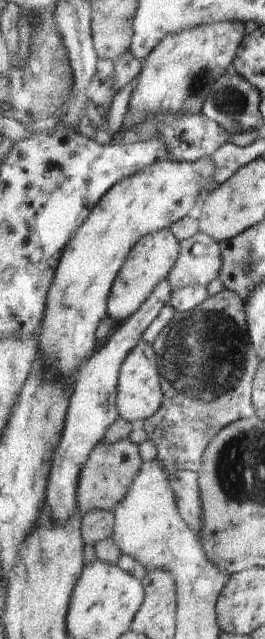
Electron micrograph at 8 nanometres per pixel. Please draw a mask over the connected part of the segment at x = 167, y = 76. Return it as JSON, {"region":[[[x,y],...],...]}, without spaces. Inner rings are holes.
{"region":[[[213,22],[169,34],[159,48],[143,61],[143,69],[130,100],[130,108],[142,114],[143,122],[155,118],[167,122],[169,114],[202,112],[217,82],[234,70],[243,42],[247,39],[243,22]]]}

